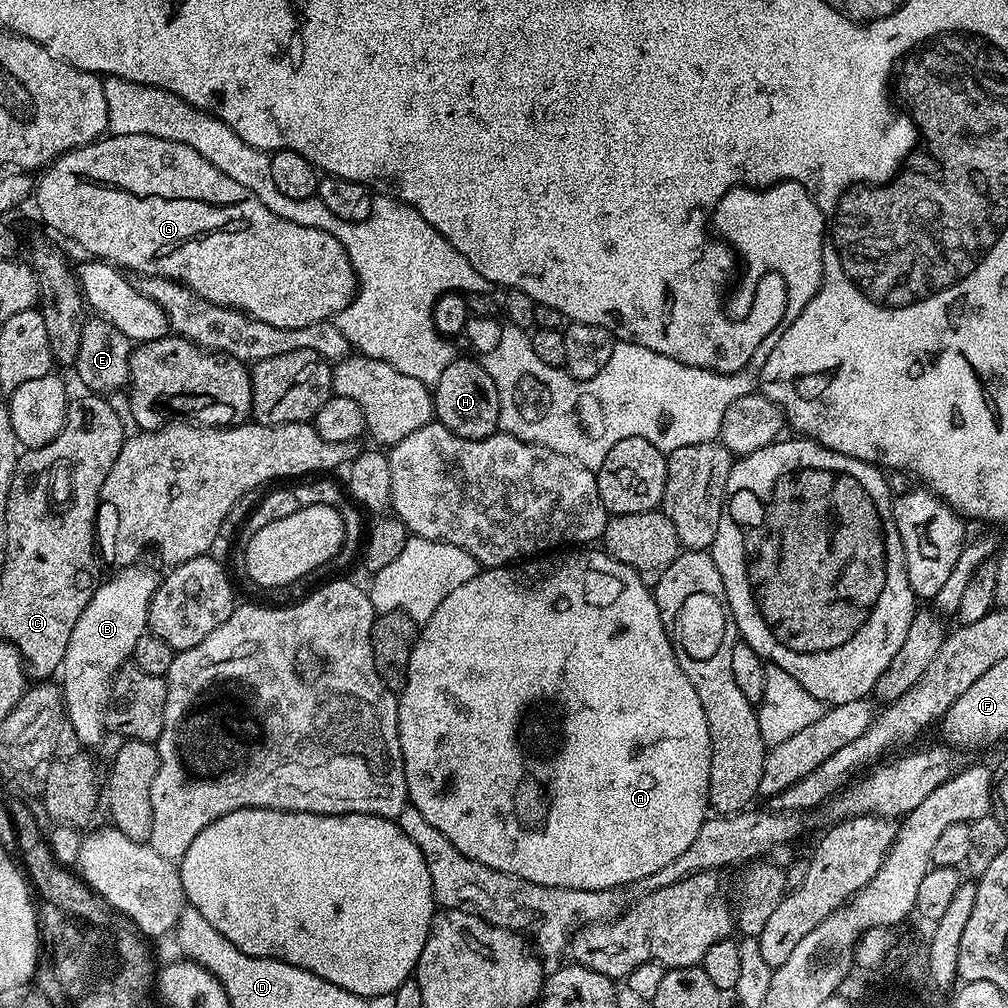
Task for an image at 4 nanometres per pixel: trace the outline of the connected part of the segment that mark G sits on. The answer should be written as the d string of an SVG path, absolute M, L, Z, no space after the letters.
M108 134L92 144L83 144L80 148L65 152L55 162L47 165L42 175L44 177L37 179L34 184L34 201L36 200L36 208L40 211L41 218L54 231L69 236L76 244L81 244L89 252L89 257L115 264L121 270L136 272L135 274L140 276L166 276L169 280L179 280L181 284L188 285L210 302L223 304L225 308L237 308L262 322L270 322L270 326L283 328L301 328L314 322L332 320L356 297L356 271L352 269L348 252L342 242L334 238L334 234L318 230L314 226L298 226L298 222L286 222L286 218L278 218L278 214L266 210L266 206L255 194L246 190L246 186L234 182L234 178L226 178L226 174L222 174L218 166L214 166L206 158L202 158L198 150L182 142L154 138L150 134Z

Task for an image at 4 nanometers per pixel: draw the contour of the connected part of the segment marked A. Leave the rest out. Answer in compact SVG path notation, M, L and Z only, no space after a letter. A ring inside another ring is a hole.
M560 550L555 554L540 554L535 558L525 559L502 568L485 568L477 571L470 582L457 586L451 594L446 594L443 602L438 602L438 610L430 614L430 618L419 629L416 645L410 654L410 666L406 674L404 689L398 694L398 730L400 731L400 749L404 759L404 773L410 804L417 808L418 813L426 818L430 825L440 830L445 838L453 843L462 855L480 862L494 870L505 871L506 874L517 875L529 882L541 883L542 886L573 888L584 891L620 890L623 884L636 884L639 880L648 880L651 876L660 876L674 858L678 858L698 838L698 830L702 830L704 821L709 819L710 805L708 791L710 790L710 730L706 722L706 714L702 710L702 702L698 702L698 694L694 694L694 686L690 686L690 678L678 666L678 658L672 649L670 638L662 626L660 611L656 605L653 589L638 578L638 574L630 566L618 562L603 550L597 552L572 552L576 550Z

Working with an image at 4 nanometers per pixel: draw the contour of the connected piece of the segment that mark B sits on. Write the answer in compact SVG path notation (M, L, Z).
M151 566L143 570L121 568L108 581L97 583L96 593L90 598L86 610L70 630L70 642L58 684L64 693L66 722L74 728L78 742L85 749L104 740L106 713L110 707L112 680L129 663L138 638L148 632L148 611L161 577Z

